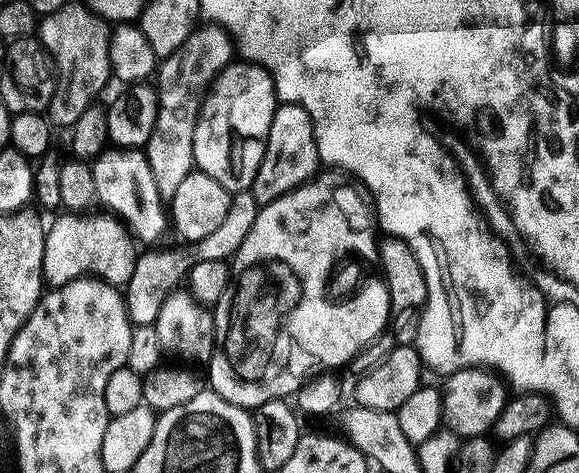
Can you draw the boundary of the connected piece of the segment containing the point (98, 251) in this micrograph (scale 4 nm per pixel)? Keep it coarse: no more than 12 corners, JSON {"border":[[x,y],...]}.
{"border":[[59,213],[47,287],[87,276],[125,287],[135,241],[117,218]]}

